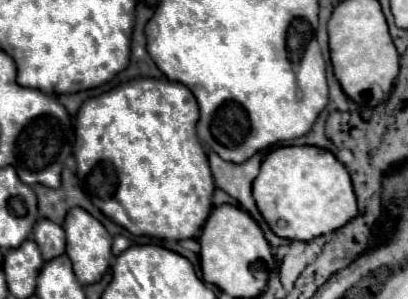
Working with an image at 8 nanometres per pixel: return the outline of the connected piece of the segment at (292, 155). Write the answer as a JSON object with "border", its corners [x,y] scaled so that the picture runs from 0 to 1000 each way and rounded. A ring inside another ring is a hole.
{"border":[[[767,485],[667,498],[620,605],[620,666],[669,779],[699,799],[762,806],[875,726],[870,645],[846,552],[811,505]]]}

